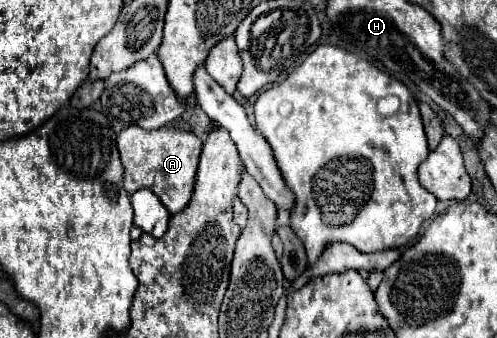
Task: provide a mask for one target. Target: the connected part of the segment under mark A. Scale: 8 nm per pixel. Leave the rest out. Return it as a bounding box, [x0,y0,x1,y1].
[117,126,203,214]

